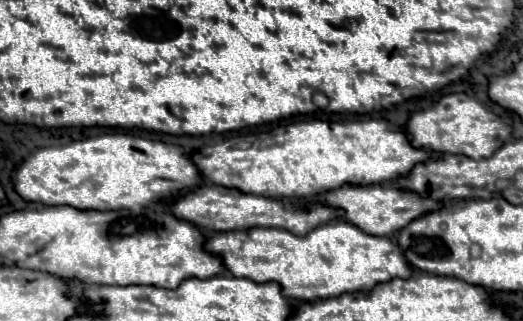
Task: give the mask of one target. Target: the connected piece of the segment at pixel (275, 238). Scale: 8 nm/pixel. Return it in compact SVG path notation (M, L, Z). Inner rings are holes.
M334 220L334 222L322 224L304 236L296 236L280 228L250 228L250 230L240 230L240 232L218 232L218 234L212 234L208 240L206 240L206 250L222 256L226 268L234 276L250 278L254 282L278 282L284 290L284 296L292 300L312 302L312 300L334 298L346 292L366 292L374 288L376 284L390 282L394 278L410 278L414 274L414 268L410 266L404 252L394 240L386 236L382 238L370 236L346 220Z

